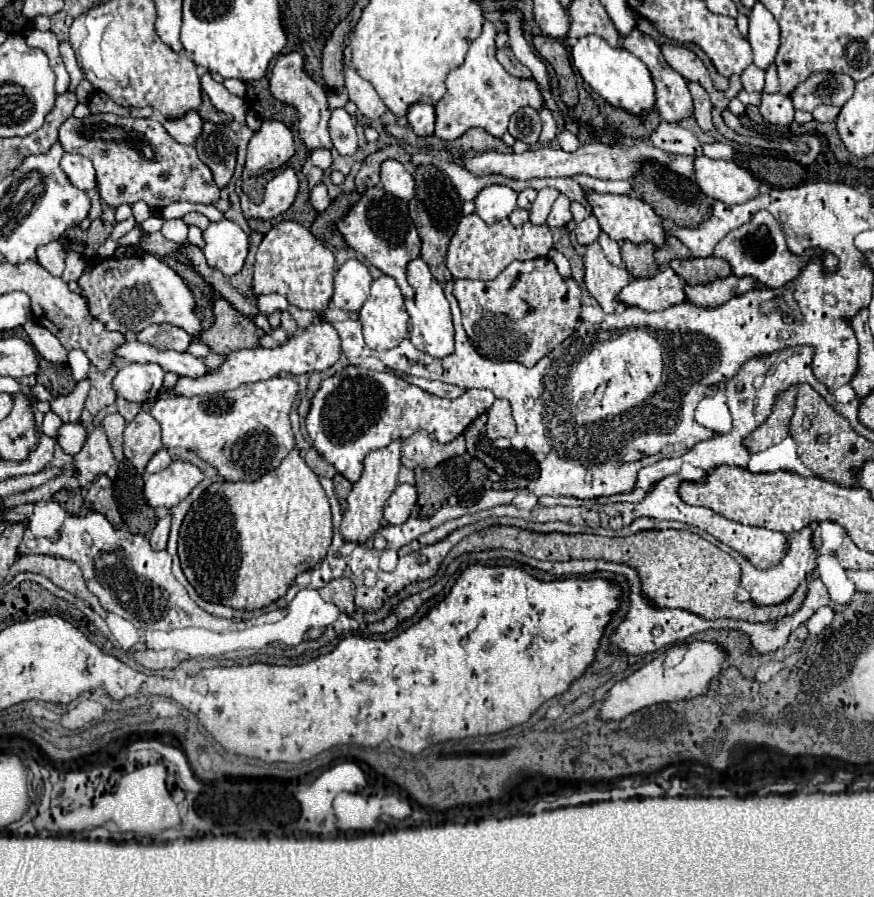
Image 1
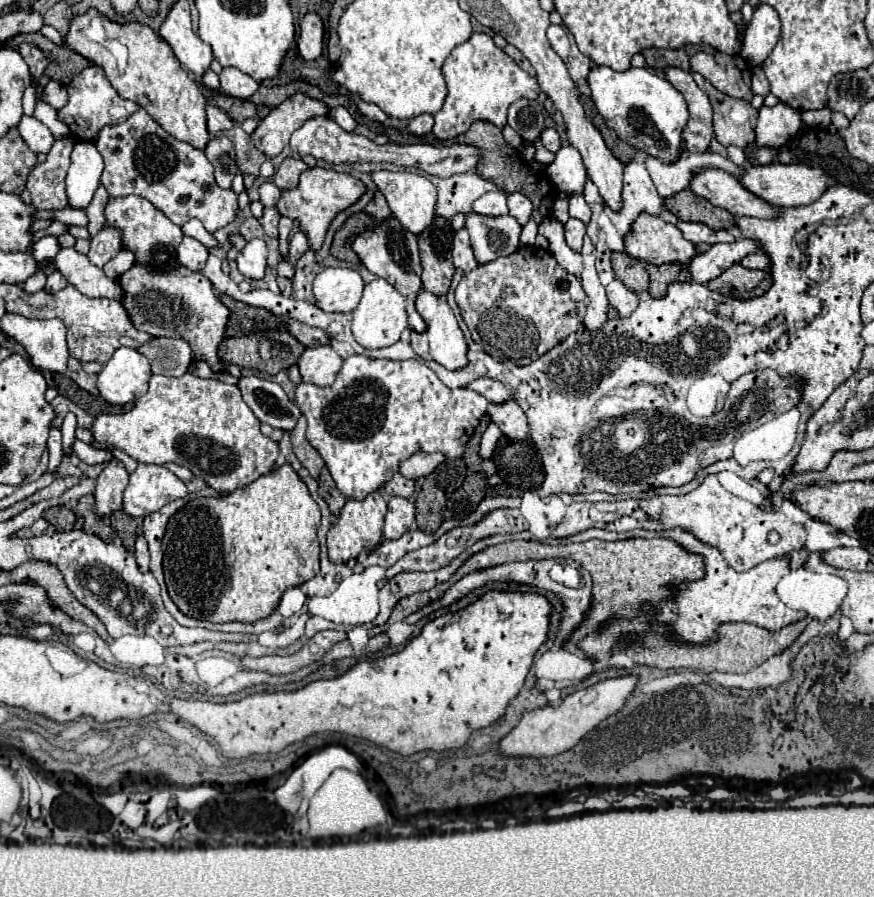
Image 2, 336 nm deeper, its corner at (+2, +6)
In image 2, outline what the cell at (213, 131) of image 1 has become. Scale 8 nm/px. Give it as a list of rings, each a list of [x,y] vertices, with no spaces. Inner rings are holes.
[[[222,134],[212,136],[208,140],[204,152],[206,152],[206,158],[210,160],[210,164],[214,166],[216,184],[220,188],[230,188],[232,178],[238,172],[238,168],[236,168],[236,152],[234,152],[232,142]]]

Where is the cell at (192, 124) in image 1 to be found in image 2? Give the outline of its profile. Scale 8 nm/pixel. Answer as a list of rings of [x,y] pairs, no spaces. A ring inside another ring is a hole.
[[[208,104],[206,106],[206,114],[208,114],[208,132],[210,136],[216,136],[220,134],[222,130],[230,130],[232,128],[232,120],[214,104]]]

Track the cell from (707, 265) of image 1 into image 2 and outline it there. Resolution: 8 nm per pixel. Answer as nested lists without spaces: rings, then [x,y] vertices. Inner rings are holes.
[[[734,264],[706,286],[724,296],[746,300],[764,294],[772,286],[772,280],[766,270],[748,270],[742,264]]]

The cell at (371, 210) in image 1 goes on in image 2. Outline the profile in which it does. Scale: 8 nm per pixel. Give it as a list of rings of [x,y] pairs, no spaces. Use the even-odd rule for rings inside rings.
[[[390,216],[384,218],[382,222],[374,224],[374,228],[364,230],[362,234],[356,236],[356,240],[352,242],[352,250],[358,254],[358,258],[362,260],[362,264],[376,276],[388,280],[404,298],[406,298],[406,310],[408,310],[408,326],[410,330],[416,332],[424,332],[426,324],[422,320],[422,316],[416,312],[414,308],[414,300],[416,294],[422,290],[422,282],[420,282],[420,256],[418,256],[418,244],[416,244],[416,236],[412,232],[408,232],[398,218]]]

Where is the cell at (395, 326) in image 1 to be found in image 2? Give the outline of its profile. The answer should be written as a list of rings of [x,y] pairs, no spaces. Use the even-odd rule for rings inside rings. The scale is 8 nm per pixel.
[[[376,278],[364,286],[364,296],[358,308],[352,312],[354,340],[364,348],[384,348],[400,340],[400,334],[408,328],[404,296],[384,278]]]

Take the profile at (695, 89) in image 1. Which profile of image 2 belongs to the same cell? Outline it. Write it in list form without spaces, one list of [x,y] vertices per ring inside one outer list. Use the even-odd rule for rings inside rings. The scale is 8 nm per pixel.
[[[692,74],[698,88],[704,90],[710,98],[710,104],[714,108],[714,138],[722,146],[740,146],[746,148],[756,140],[756,120],[758,110],[752,108],[750,102],[730,98],[722,92],[718,92],[706,78],[700,74]]]

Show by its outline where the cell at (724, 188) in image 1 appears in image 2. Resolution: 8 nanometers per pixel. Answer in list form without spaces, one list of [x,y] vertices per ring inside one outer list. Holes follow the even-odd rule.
[[[768,164],[768,166],[742,166],[740,184],[750,190],[754,196],[774,204],[774,206],[804,206],[818,200],[818,196],[826,190],[828,178],[820,168],[810,168],[804,164]]]

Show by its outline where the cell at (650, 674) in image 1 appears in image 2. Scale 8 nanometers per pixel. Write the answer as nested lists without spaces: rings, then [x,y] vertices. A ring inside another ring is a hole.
[[[618,676],[610,680],[602,680],[594,686],[582,688],[562,700],[558,708],[546,706],[532,712],[526,712],[520,724],[500,742],[500,750],[506,756],[556,756],[570,748],[574,748],[590,730],[594,730],[602,720],[616,714],[626,700],[636,690],[638,676]]]

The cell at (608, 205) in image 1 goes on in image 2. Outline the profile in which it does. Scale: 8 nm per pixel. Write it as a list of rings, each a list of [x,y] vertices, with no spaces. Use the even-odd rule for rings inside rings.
[[[642,212],[624,238],[624,252],[648,264],[686,264],[696,254],[696,248],[674,224]]]

